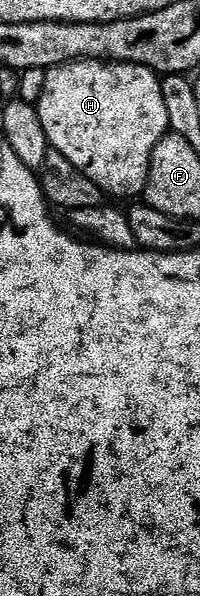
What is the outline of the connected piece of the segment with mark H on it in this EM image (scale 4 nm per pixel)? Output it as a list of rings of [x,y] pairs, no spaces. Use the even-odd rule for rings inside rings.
[[[74,60],[71,64],[48,69],[45,76],[42,96],[36,106],[51,147],[59,150],[59,154],[63,154],[63,158],[67,158],[67,162],[79,169],[106,197],[140,197],[147,186],[151,154],[170,131],[161,89],[162,77],[142,64],[108,60]]]

